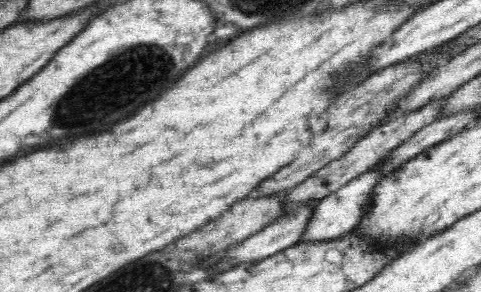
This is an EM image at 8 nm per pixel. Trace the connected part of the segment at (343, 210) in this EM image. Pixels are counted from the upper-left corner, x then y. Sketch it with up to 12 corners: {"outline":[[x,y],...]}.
{"outline":[[377,164],[321,198],[301,240],[359,225],[386,169]]}

